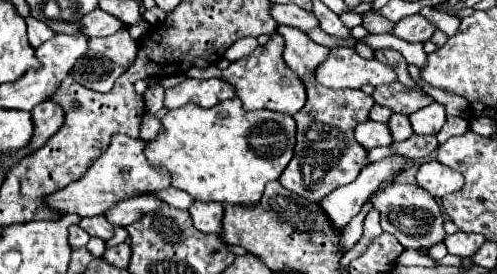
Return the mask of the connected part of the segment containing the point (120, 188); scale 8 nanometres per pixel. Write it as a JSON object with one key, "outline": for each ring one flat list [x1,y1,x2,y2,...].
{"outline":[[115,134,109,148,93,162,87,174,79,178,77,182,71,182,63,190,55,192,51,198,47,198,47,204,59,210,61,214,75,212,79,216,97,216,97,214,109,212,121,200,167,188,171,184,171,178,167,178,163,170,151,170,151,166,147,166,147,160,143,158,143,146,145,146,143,140,133,140,133,138]]}

